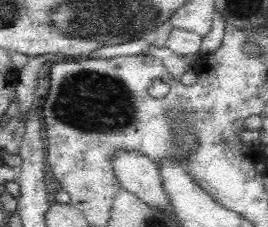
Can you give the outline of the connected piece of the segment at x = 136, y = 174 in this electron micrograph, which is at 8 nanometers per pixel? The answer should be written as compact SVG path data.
M128 149L116 150L109 165L120 187L137 194L144 202L170 211L168 199L162 191L160 173L156 162L142 152Z

